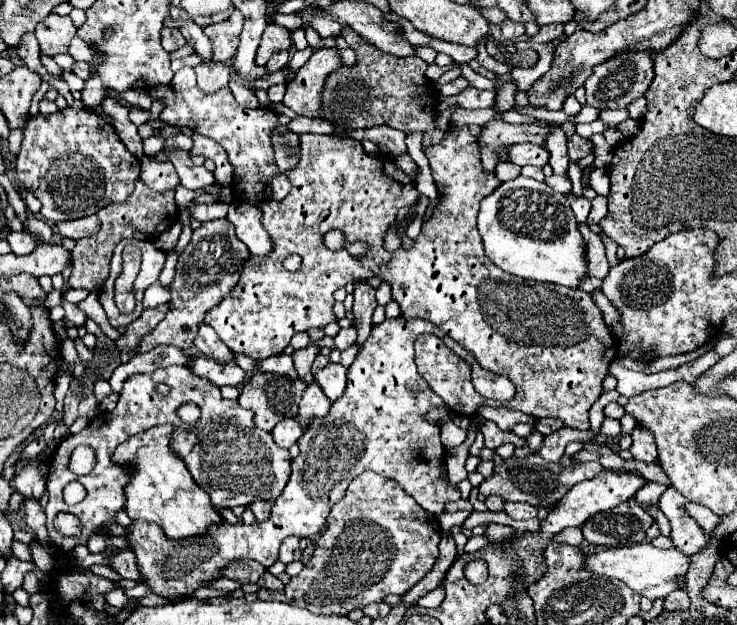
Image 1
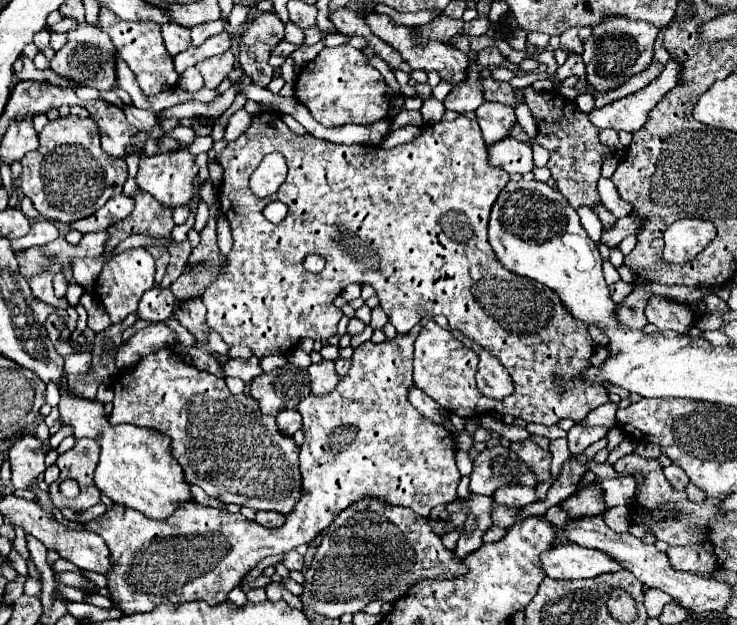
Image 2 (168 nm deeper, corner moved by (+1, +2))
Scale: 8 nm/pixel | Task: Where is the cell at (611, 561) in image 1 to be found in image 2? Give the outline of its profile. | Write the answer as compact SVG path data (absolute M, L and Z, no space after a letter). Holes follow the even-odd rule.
M575 543L555 545L543 555L541 567L551 579L585 579L623 571L623 565L611 555L605 555L605 551L579 547Z

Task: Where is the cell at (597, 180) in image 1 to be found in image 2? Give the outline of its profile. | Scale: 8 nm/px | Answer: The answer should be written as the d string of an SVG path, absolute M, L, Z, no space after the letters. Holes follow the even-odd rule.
M601 177L601 179L599 179L599 197L601 197L603 205L605 205L615 217L625 217L625 215L631 213L631 205L627 205L627 203L619 197L619 193L617 193L617 189L615 189L615 185L613 185L613 181L611 181L609 177Z

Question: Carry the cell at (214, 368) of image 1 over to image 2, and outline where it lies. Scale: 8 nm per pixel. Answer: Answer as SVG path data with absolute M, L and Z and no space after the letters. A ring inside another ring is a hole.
M251 357L249 361L245 361L245 359L227 359L223 363L223 373L225 373L225 377L239 377L241 381L251 383L263 371L259 367L259 359Z

